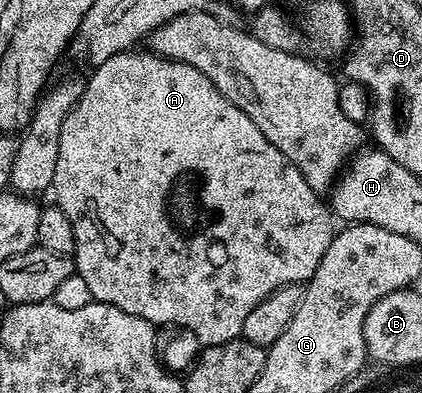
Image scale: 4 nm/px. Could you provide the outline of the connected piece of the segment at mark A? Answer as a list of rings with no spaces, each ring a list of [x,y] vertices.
[[[143,51],[119,53],[106,63],[95,66],[91,70],[92,78],[84,81],[82,99],[66,115],[66,123],[62,123],[62,135],[58,139],[58,167],[54,171],[51,192],[56,193],[55,204],[66,211],[74,226],[74,243],[76,252],[76,273],[84,280],[93,302],[101,305],[113,305],[118,311],[126,311],[126,315],[138,315],[138,319],[146,319],[154,326],[176,325],[180,329],[189,329],[198,335],[201,346],[230,343],[240,337],[242,323],[246,323],[246,315],[254,311],[264,299],[283,285],[299,285],[306,283],[318,271],[318,263],[322,263],[322,255],[326,255],[326,247],[330,247],[334,236],[332,229],[333,214],[329,206],[322,202],[321,194],[315,193],[306,183],[302,171],[294,167],[262,131],[202,71],[190,67],[181,61],[171,61],[160,57],[157,53]]]

